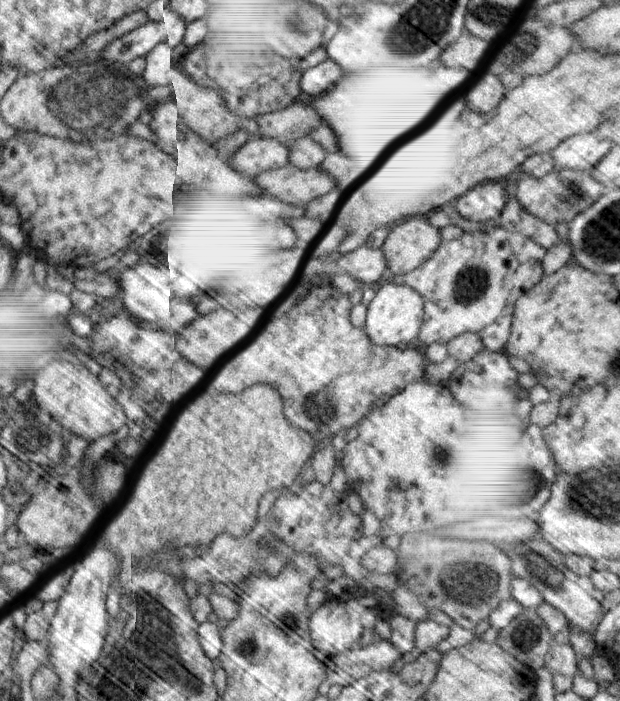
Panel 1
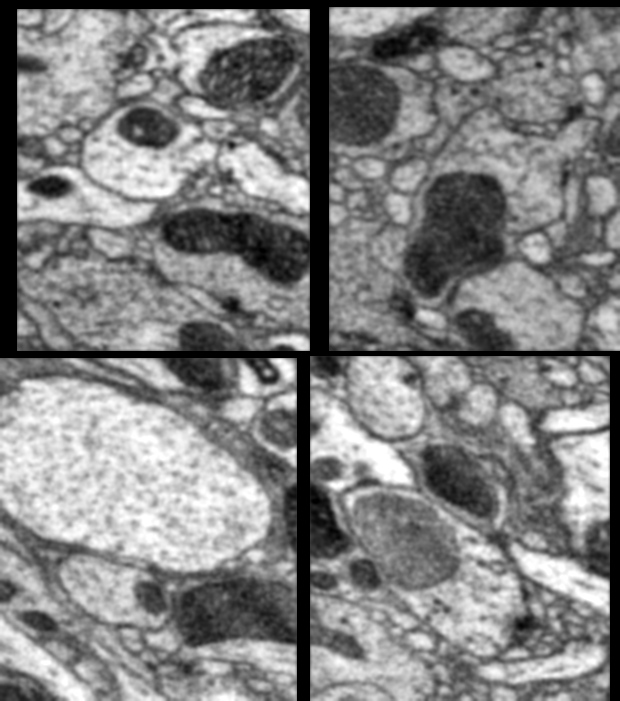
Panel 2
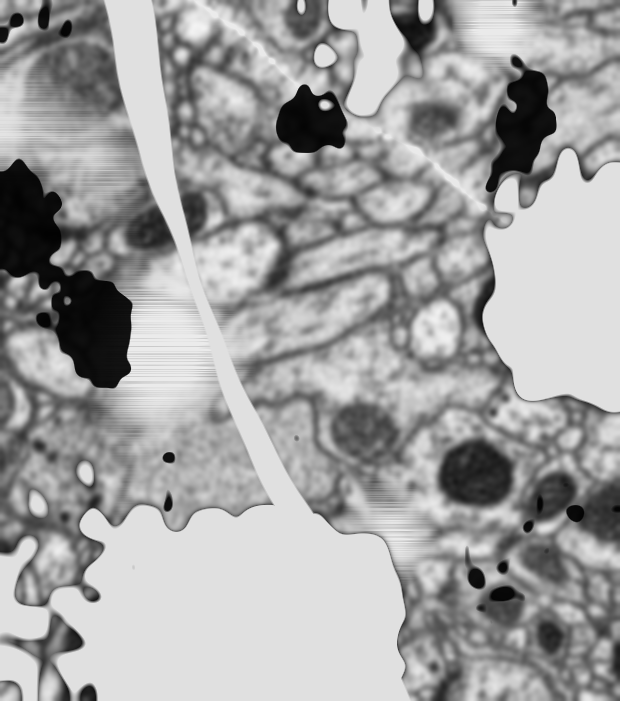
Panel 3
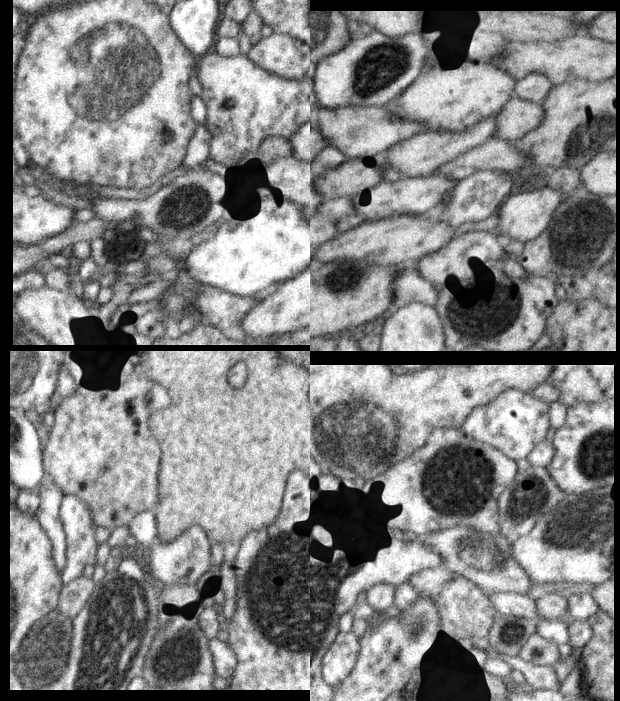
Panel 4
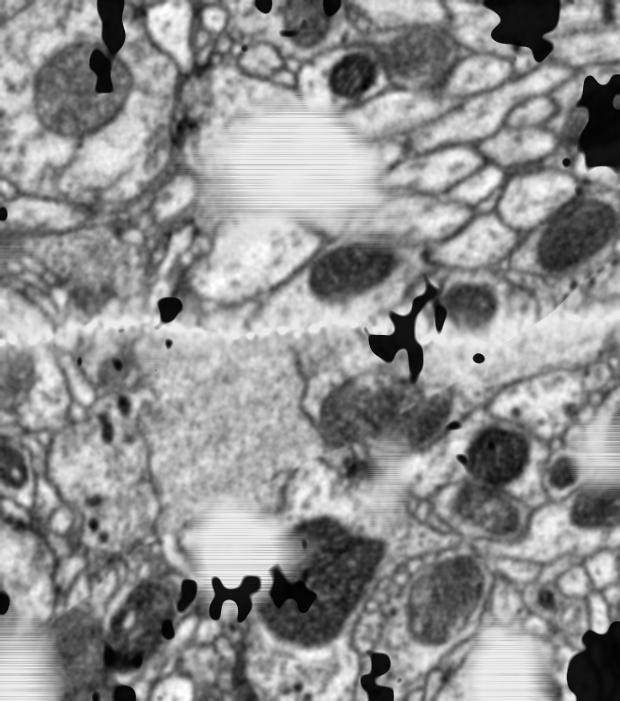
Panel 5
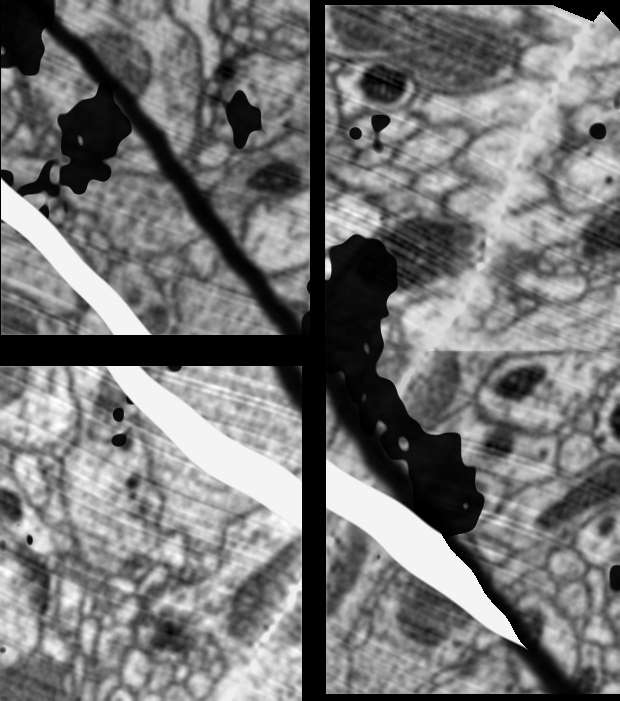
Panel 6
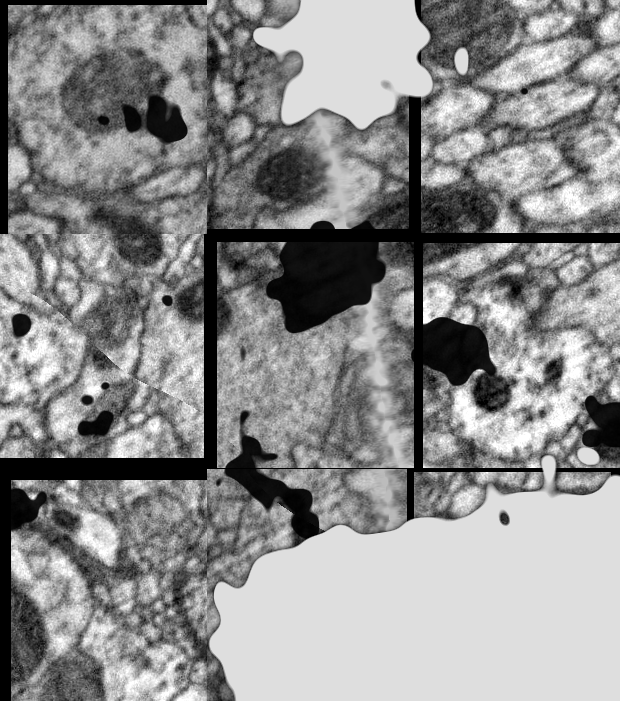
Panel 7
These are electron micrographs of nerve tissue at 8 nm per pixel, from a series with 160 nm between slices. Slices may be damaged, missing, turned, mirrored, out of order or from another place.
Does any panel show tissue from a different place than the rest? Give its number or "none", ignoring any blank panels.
2

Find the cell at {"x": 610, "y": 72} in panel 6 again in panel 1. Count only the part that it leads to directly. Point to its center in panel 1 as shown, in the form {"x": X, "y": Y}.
{"x": 484, "y": 91}

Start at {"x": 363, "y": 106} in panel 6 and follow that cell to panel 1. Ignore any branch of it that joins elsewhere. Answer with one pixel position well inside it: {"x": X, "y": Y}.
{"x": 408, "y": 36}

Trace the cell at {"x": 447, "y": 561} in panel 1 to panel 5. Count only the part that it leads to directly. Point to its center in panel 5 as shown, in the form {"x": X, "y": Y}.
{"x": 506, "y": 600}

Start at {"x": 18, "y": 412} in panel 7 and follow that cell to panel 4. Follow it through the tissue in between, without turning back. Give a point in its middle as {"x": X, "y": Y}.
{"x": 48, "y": 515}

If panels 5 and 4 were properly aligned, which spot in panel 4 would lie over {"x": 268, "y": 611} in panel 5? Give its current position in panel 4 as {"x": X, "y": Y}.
{"x": 254, "y": 608}

